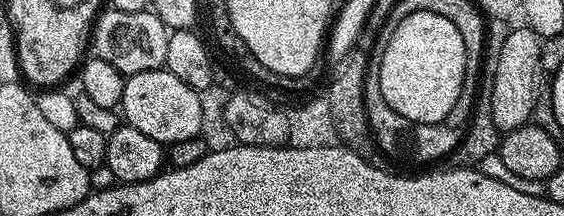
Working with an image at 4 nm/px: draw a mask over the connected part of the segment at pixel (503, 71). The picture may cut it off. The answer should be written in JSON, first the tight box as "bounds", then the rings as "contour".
{"bounds":[487,27,542,133],"contour":[[[529,27],[515,28],[504,33],[505,41],[497,52],[497,65],[493,68],[493,85],[487,88],[491,98],[491,118],[502,133],[523,127],[533,118],[533,91],[541,61],[542,37],[536,36]]]}

